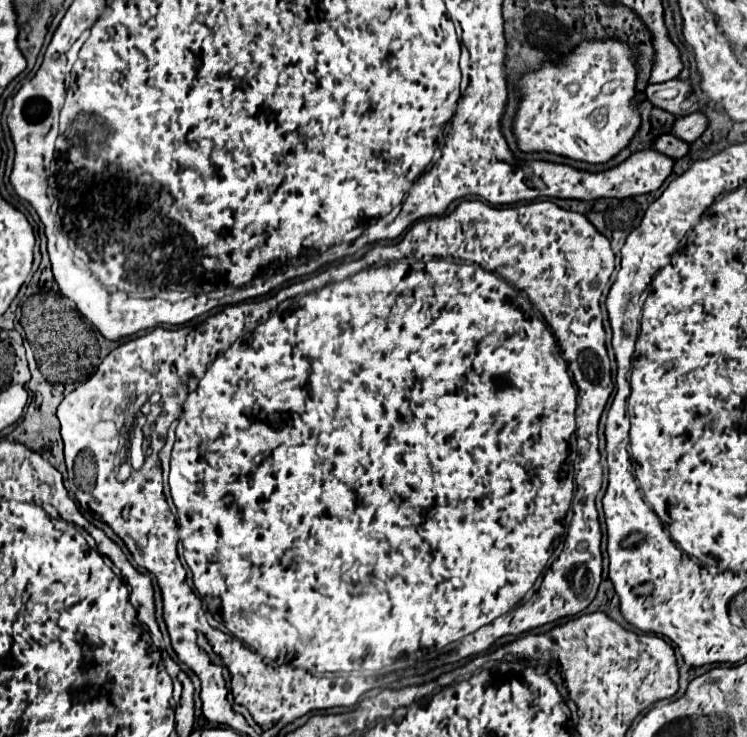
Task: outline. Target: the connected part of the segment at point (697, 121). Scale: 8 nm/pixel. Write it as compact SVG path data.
M695 112L695 114L683 116L675 122L673 124L673 134L681 140L693 142L693 140L697 140L697 136L701 136L701 132L705 132L707 126L709 126L707 116L703 112Z

